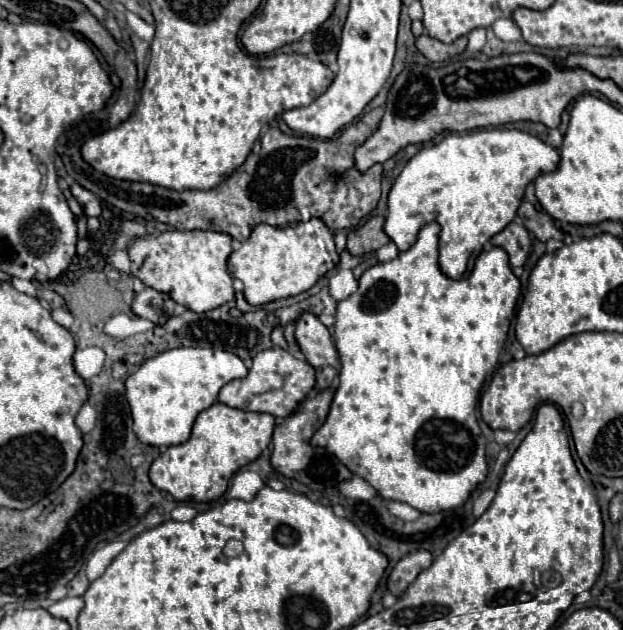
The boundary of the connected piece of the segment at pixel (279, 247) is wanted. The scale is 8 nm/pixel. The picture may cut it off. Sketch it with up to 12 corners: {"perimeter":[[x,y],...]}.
{"perimeter":[[321,219],[257,225],[229,255],[249,305],[309,291],[339,263]]}

